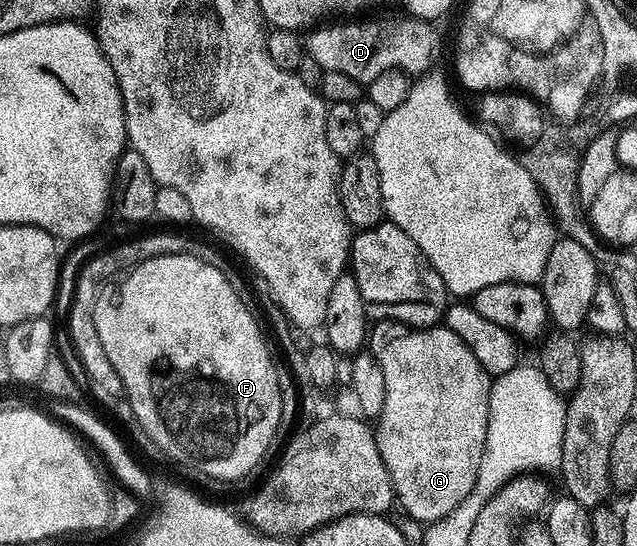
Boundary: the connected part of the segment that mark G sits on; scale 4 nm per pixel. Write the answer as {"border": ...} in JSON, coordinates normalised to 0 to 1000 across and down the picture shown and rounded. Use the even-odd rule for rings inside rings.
{"border":[[[604,588],[593,590],[590,597],[578,608],[576,636],[578,641],[595,661],[601,676],[601,698],[608,698],[608,734],[601,734],[598,758],[589,769],[589,795],[592,800],[592,821],[595,837],[601,837],[601,852],[608,852],[608,866],[614,874],[614,888],[622,919],[630,921],[630,929],[637,936],[636,943],[651,956],[672,962],[700,947],[730,910],[743,907],[752,885],[752,864],[755,859],[755,839],[761,828],[761,810],[765,808],[765,778],[768,777],[768,711],[771,707],[771,689],[746,661],[746,647],[708,610],[708,603],[697,595],[684,599],[662,599],[659,603],[631,604],[631,614],[617,614],[611,621],[612,593]]]}

